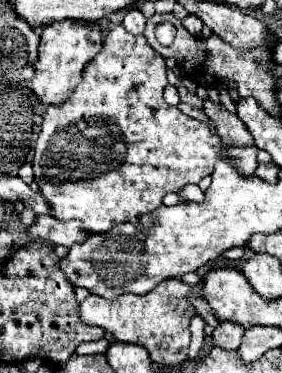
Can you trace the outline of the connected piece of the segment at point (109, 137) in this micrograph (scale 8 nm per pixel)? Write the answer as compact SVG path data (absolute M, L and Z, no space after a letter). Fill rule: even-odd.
M117 25L103 39L101 53L87 63L83 79L75 87L69 101L57 107L47 107L43 129L35 143L33 169L37 173L35 181L39 183L39 189L47 197L57 219L77 219L83 221L91 233L105 233L119 223L139 225L139 219L153 213L163 203L167 193L179 193L185 185L199 183L203 177L211 175L217 161L229 161L243 177L251 177L255 173L257 149L253 145L229 147L229 151L223 151L221 137L211 133L207 123L195 121L183 115L177 107L165 103L165 69L165 59L153 51L145 35L131 35ZM67 161L75 161L75 177L69 177L71 171L67 171Z

